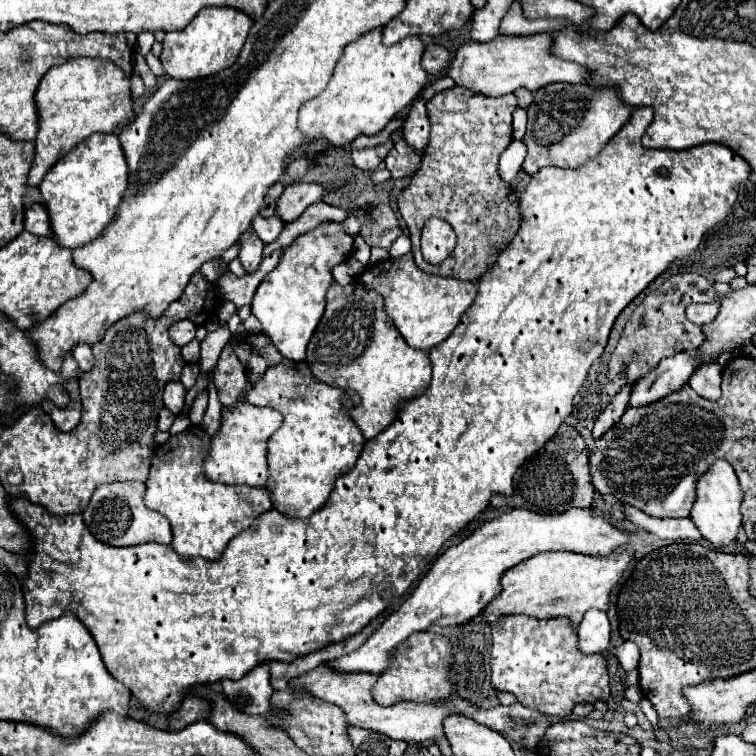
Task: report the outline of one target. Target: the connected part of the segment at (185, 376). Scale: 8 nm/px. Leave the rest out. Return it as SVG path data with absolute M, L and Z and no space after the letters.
M186 365L186 367L184 367L182 377L180 377L180 383L184 385L184 389L186 389L186 391L190 391L190 389L192 389L192 385L194 385L194 381L196 381L198 373L200 373L200 367L198 367L198 365Z

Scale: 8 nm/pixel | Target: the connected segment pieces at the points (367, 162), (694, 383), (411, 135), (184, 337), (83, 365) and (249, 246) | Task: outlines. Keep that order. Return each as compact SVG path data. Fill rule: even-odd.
M384 143L384 145L378 145L374 149L362 149L362 151L352 151L352 161L358 169L364 169L364 171L374 171L378 169L378 165L386 159L388 151L392 149L392 143Z
M714 361L714 363L704 363L700 369L696 369L696 373L690 377L690 387L704 399L718 399L722 395L720 391L720 375L722 375L722 367Z
M420 97L410 107L410 113L408 113L400 132L404 133L402 138L414 151L423 151L429 142L430 130L426 101Z
M178 321L176 325L172 325L170 333L172 333L172 341L174 341L178 347L184 347L186 343L190 343L190 341L194 339L196 325L194 325L192 321Z
M76 343L76 345L72 347L72 355L74 355L74 359L78 361L80 371L88 371L88 369L92 369L92 361L94 361L94 357L92 357L90 345L86 345L86 343Z
M246 231L240 239L240 255L238 259L242 259L242 267L248 271L248 273L254 273L260 263L262 263L262 249L264 249L264 243L260 241L260 237L256 237L254 231Z

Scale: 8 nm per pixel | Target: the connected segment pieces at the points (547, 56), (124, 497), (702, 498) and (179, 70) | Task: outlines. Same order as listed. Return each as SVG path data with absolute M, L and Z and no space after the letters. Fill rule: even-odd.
M536 33L528 37L498 35L488 43L472 41L456 51L448 75L456 81L456 85L462 85L466 89L472 89L474 93L482 93L490 97L512 93L518 87L526 87L528 91L538 91L548 83L558 83L558 81L588 83L592 79L590 69L584 69L584 65L556 57L552 53L552 47L554 43L548 33Z
M124 481L124 483L110 483L110 485L96 487L88 507L82 513L88 531L98 541L112 547L130 547L148 541L170 545L172 543L170 521L164 515L150 511L144 505L144 491L146 485L142 481Z
M718 461L698 481L698 495L696 495L696 503L692 507L690 519L694 521L694 525L698 527L702 537L708 539L714 547L730 545L730 543L736 541L738 529L742 525L742 513L740 513L742 499L744 499L744 493L742 493L740 485L738 485L738 477L736 477L734 469L726 461Z
M204 7L196 17L178 33L166 33L160 61L164 71L174 79L198 79L218 73L236 61L254 19L234 7Z

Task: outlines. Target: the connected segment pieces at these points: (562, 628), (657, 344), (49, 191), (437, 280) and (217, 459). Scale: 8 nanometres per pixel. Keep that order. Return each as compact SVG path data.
M500 615L492 623L492 685L508 691L528 707L568 717L576 703L608 699L608 669L602 653L586 655L578 649L578 635L568 617L536 619L528 615Z
M678 273L666 279L658 289L648 293L644 301L634 309L632 317L628 319L622 337L610 357L608 373L606 373L606 391L612 399L624 385L634 385L644 375L648 375L660 359L670 357L680 351L698 349L704 343L704 331L692 327L692 321L688 321L684 309L690 303L698 301L714 301L716 291L714 283L710 283L704 275L698 273Z
M92 133L90 137L80 141L70 153L66 153L46 173L44 181L40 183L40 191L44 193L44 205L48 205L52 238L55 241L60 241L60 245L68 245L70 249L76 249L76 247L82 247L82 245L94 241L96 237L100 237L104 233L104 229L116 217L126 187L128 187L128 167L126 167L126 155L124 155L124 149L122 149L118 135Z
M406 253L400 259L388 259L366 267L360 275L360 281L366 287L376 289L384 297L386 313L392 317L396 329L406 339L406 343L424 351L436 347L438 343L450 337L454 327L460 323L460 317L466 313L466 309L474 303L478 295L478 287L474 283L428 275L420 271L414 265L412 253Z
M240 401L236 409L222 409L220 431L212 437L210 455L204 461L204 471L210 481L226 485L268 485L268 439L282 427L282 415L272 407L256 407L252 403Z

